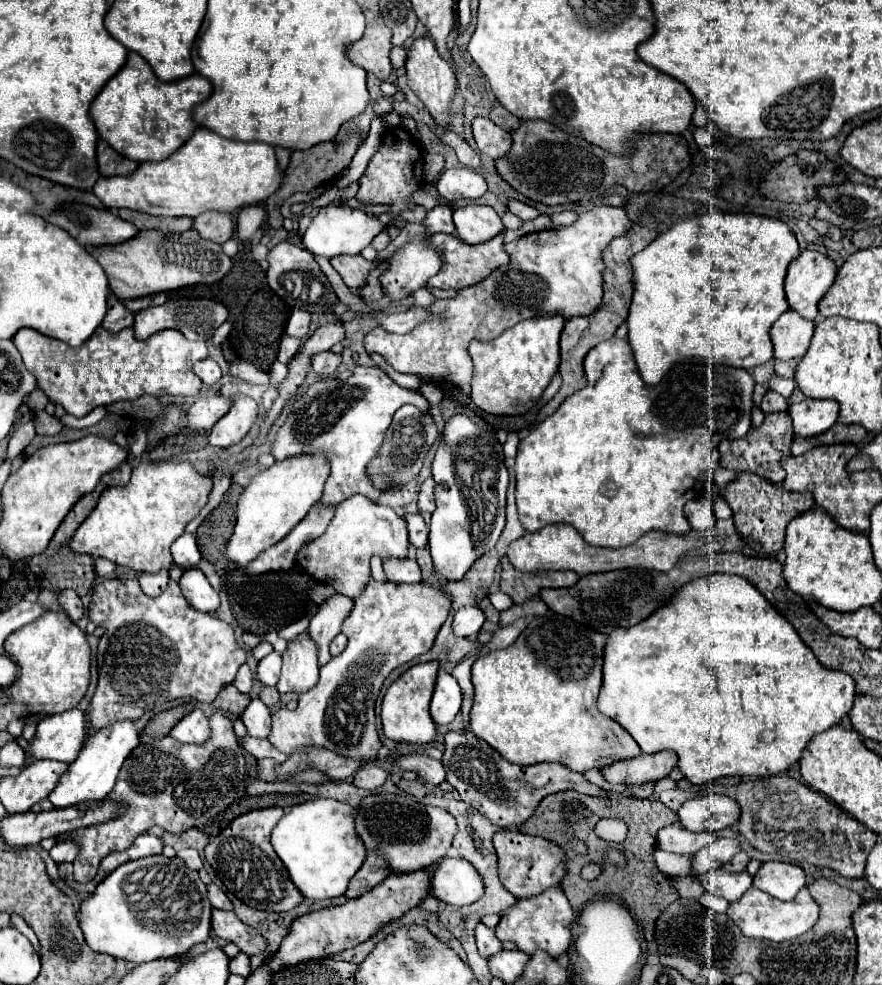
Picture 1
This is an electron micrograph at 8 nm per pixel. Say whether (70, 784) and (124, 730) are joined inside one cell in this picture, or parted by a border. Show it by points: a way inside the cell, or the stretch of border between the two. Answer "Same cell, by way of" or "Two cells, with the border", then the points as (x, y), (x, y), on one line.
Same cell, by way of (83, 787)

